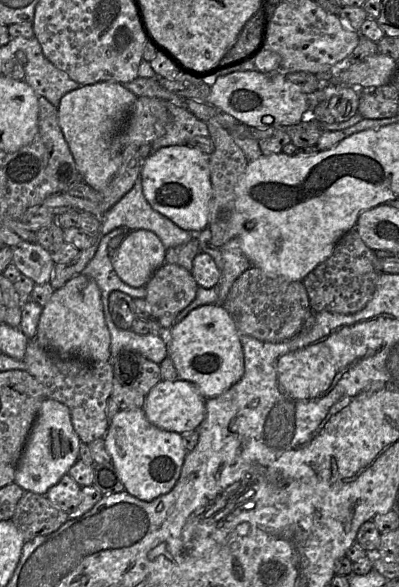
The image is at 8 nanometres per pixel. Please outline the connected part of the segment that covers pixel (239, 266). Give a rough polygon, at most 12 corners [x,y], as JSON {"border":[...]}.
{"border":[[238,237],[219,249],[224,266],[219,299],[224,305],[234,282],[252,266]]}

